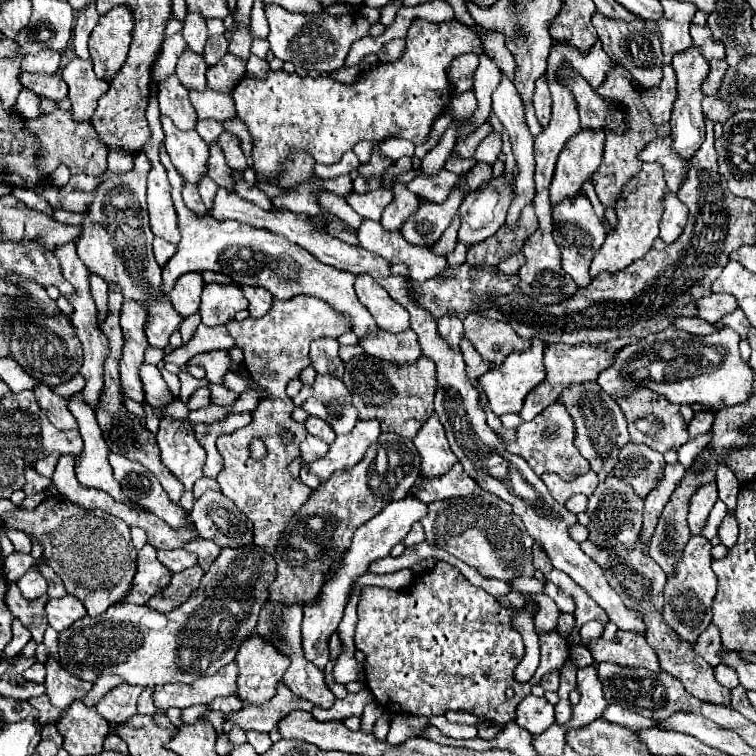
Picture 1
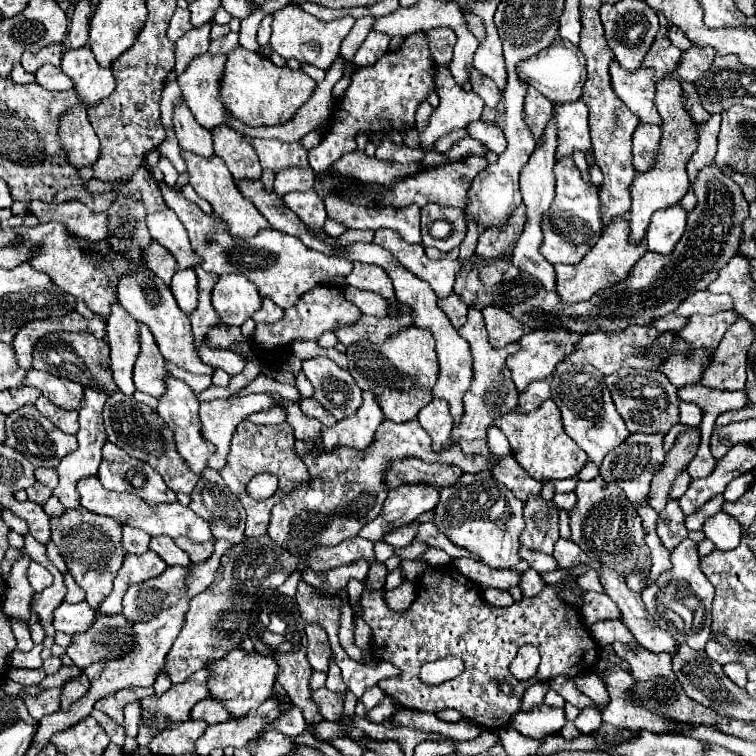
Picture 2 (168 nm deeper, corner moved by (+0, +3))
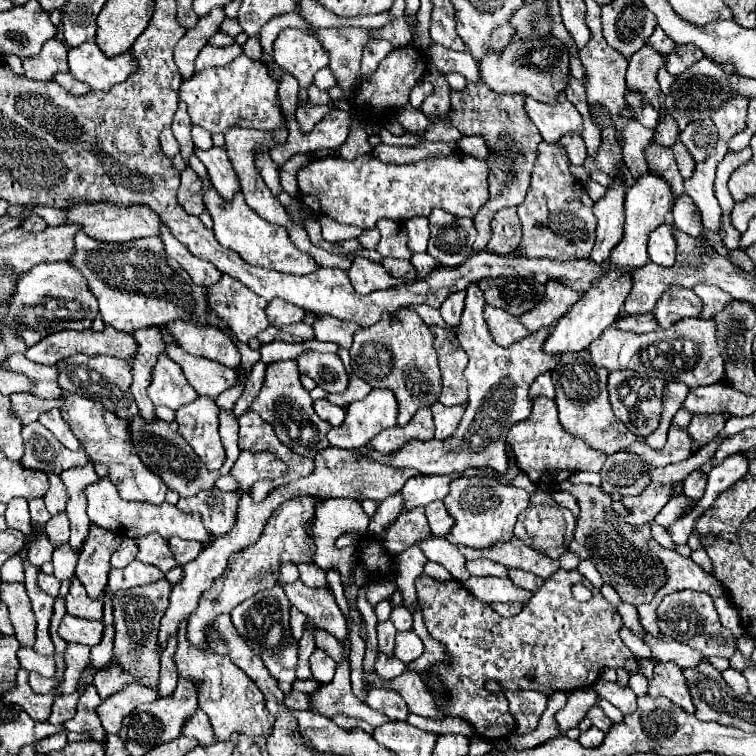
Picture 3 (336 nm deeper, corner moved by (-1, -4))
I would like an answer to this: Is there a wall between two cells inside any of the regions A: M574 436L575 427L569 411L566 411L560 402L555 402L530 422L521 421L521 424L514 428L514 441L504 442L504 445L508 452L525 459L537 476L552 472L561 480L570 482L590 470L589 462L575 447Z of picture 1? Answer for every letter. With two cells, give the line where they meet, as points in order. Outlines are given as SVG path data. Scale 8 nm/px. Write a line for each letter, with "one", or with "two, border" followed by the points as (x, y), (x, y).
A: one

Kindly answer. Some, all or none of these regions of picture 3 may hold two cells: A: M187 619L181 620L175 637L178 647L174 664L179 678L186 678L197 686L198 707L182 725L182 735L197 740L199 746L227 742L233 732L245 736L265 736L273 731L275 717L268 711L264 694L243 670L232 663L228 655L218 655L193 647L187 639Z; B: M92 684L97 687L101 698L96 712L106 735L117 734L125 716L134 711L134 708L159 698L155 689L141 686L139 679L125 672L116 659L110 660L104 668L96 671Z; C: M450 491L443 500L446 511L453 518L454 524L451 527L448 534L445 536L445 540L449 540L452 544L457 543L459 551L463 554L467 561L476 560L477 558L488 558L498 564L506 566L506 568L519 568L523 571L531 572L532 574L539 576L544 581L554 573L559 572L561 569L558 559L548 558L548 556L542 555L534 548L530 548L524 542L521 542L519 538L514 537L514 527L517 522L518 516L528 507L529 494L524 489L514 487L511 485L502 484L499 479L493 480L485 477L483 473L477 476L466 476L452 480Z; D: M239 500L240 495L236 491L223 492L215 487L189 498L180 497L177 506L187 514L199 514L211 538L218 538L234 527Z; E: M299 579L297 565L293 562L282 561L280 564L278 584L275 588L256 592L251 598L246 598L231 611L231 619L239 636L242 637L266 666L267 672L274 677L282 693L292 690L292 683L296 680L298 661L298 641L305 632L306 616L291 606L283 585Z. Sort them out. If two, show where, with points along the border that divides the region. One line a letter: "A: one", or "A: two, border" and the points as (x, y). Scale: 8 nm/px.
A: two, border (198, 709), (207, 716), (215, 740)
B: two, border (139, 682), (127, 684), (121, 690), (101, 700)
C: two, border (513, 537), (506, 541), (497, 542), (487, 548), (469, 547), (463, 544), (458, 545)
D: one
E: two, border (291, 606), (288, 622), (289, 632), (297, 642)

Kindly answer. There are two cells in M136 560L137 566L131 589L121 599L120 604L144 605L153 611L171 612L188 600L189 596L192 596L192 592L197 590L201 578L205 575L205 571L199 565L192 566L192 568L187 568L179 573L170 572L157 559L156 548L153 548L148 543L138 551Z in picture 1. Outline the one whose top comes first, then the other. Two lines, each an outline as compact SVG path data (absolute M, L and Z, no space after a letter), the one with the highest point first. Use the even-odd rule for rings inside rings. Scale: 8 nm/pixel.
M146 544L138 551L137 566L131 589L120 604L144 605L146 600L169 584L172 572L157 559L156 548Z
M199 565L179 573L172 573L169 584L165 585L165 588L162 588L155 596L150 597L150 600L146 600L144 606L162 613L175 610L188 600L189 596L192 596L194 590L197 590L204 575L205 571Z

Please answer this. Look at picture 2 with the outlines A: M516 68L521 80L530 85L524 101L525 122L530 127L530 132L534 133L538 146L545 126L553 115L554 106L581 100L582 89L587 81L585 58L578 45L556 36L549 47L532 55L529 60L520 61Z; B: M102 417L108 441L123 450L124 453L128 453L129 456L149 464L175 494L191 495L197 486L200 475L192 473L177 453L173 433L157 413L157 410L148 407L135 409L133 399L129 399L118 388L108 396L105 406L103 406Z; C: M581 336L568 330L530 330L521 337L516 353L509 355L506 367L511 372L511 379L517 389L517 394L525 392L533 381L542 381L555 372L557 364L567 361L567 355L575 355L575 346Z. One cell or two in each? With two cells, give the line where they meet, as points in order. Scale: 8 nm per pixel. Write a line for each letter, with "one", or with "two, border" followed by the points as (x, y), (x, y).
A: two, border (530, 88), (534, 87), (554, 105)
B: one
C: one

